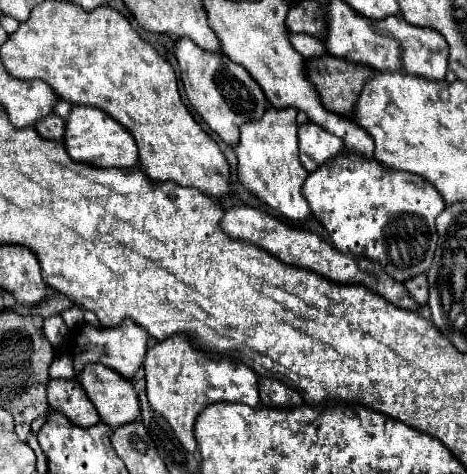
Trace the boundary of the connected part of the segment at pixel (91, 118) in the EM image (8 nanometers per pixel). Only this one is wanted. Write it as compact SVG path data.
M73 105L69 111L69 117L65 119L67 123L67 135L65 137L65 149L71 157L75 157L77 163L89 163L93 167L131 167L139 161L137 145L115 119L111 119L105 111L99 111L97 107L87 107L87 105Z

